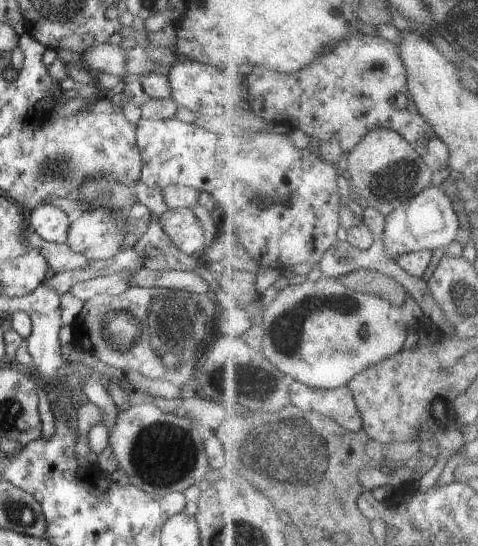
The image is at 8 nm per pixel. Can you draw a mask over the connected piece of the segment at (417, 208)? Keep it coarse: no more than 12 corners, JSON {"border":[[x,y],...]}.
{"border":[[433,185],[387,216],[392,257],[446,249],[462,219]]}

